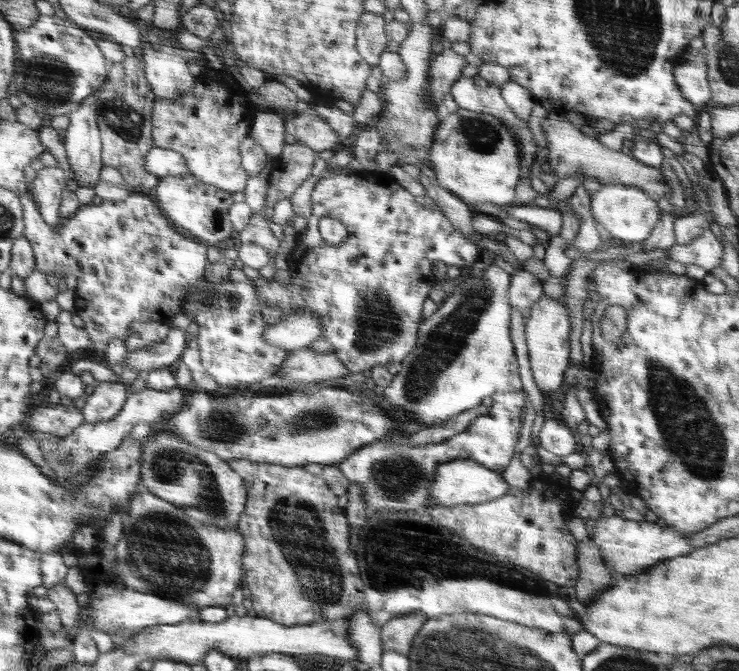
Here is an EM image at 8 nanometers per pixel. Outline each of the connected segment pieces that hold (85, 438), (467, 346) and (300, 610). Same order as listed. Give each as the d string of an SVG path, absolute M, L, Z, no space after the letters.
M174 386L170 390L154 390L142 389L136 393L129 393L125 400L125 406L116 416L109 421L100 422L96 424L84 423L74 429L72 434L65 437L39 437L40 450L44 454L46 464L55 471L56 476L61 480L72 478L78 472L86 470L87 465L93 460L97 460L102 456L102 453L116 449L125 436L131 434L132 428L138 422L147 422L150 426L158 421L164 421L166 417L178 413L180 405L184 401L184 395L189 388Z
M490 261L483 263L484 274L480 277L468 274L467 278L463 281L462 285L456 286L454 292L443 300L443 303L439 308L426 320L419 323L417 332L416 346L410 351L410 354L398 365L399 370L392 380L392 384L384 389L384 397L390 404L398 406L398 408L406 408L408 416L418 424L424 424L424 426L434 426L444 423L444 421L450 420L454 416L458 416L460 413L474 408L481 404L483 398L492 396L494 393L516 393L522 389L522 383L520 381L520 375L518 373L518 361L516 361L516 353L514 352L514 344L510 339L510 316L512 316L513 308L509 304L509 298L507 297L512 275L504 269L492 265Z
M230 460L228 466L238 473L246 485L247 502L239 517L237 532L243 546L242 569L244 583L251 591L257 616L284 626L309 625L322 621L347 618L364 608L364 584L359 578L359 567L350 547L350 529L346 513L338 506L337 497L322 475L315 475L304 467L280 466L268 462Z

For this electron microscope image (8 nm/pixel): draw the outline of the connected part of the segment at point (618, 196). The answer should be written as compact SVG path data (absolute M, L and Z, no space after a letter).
M622 183L601 186L600 190L591 195L590 207L594 220L602 224L613 238L624 241L626 245L648 238L660 220L657 199L650 198L637 186Z

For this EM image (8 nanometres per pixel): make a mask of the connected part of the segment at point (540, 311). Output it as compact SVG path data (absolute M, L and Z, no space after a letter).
M542 295L537 302L531 307L530 318L525 324L525 336L528 347L529 361L532 369L532 376L542 392L542 395L546 396L546 393L552 392L560 388L562 382L564 382L564 372L569 367L570 359L570 317L569 310L565 308L563 302L559 302L557 298L550 297L548 295Z

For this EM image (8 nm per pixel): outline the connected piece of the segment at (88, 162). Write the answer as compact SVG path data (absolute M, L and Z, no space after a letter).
M102 86L88 96L81 104L80 107L69 114L70 123L66 130L63 131L63 144L66 149L66 160L70 163L72 172L74 173L75 181L80 188L94 188L100 181L100 172L103 168L101 162L101 138L98 124L96 124L95 103L97 96L100 96Z

